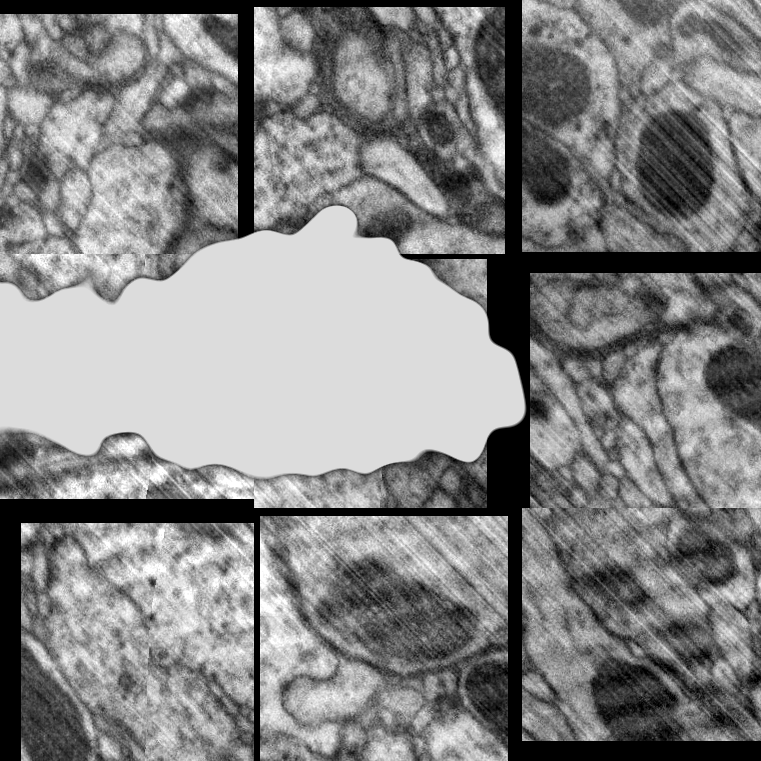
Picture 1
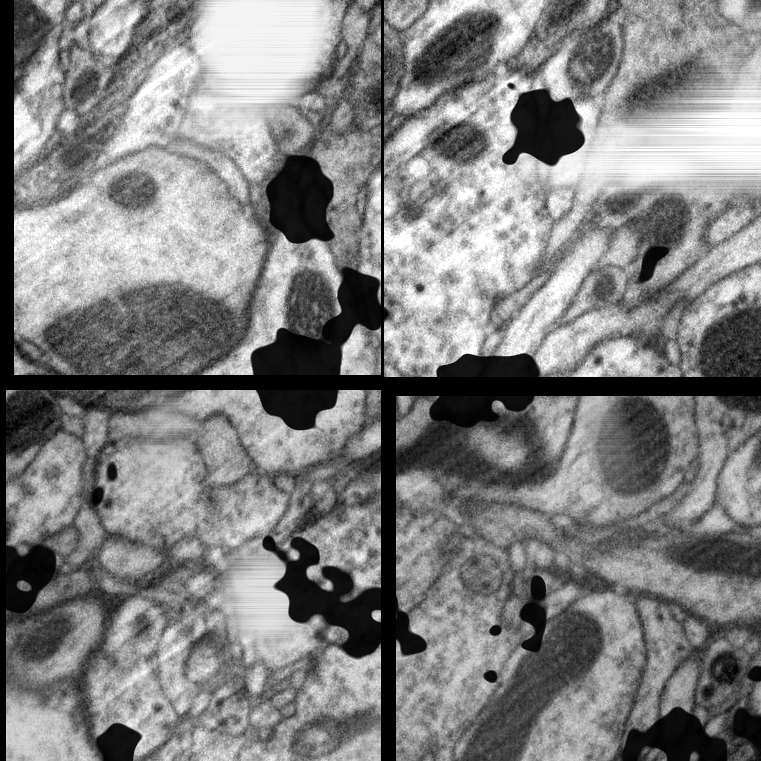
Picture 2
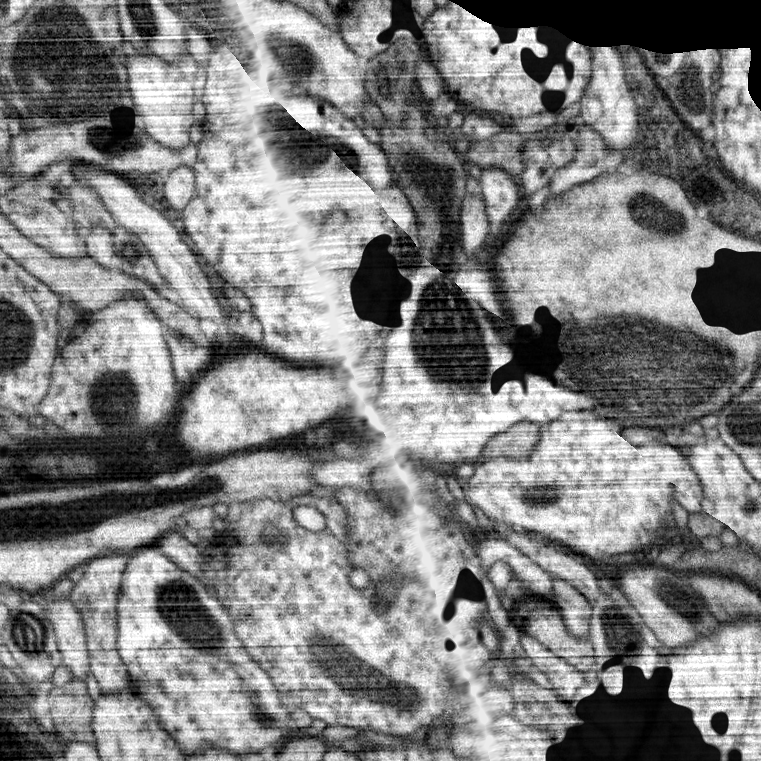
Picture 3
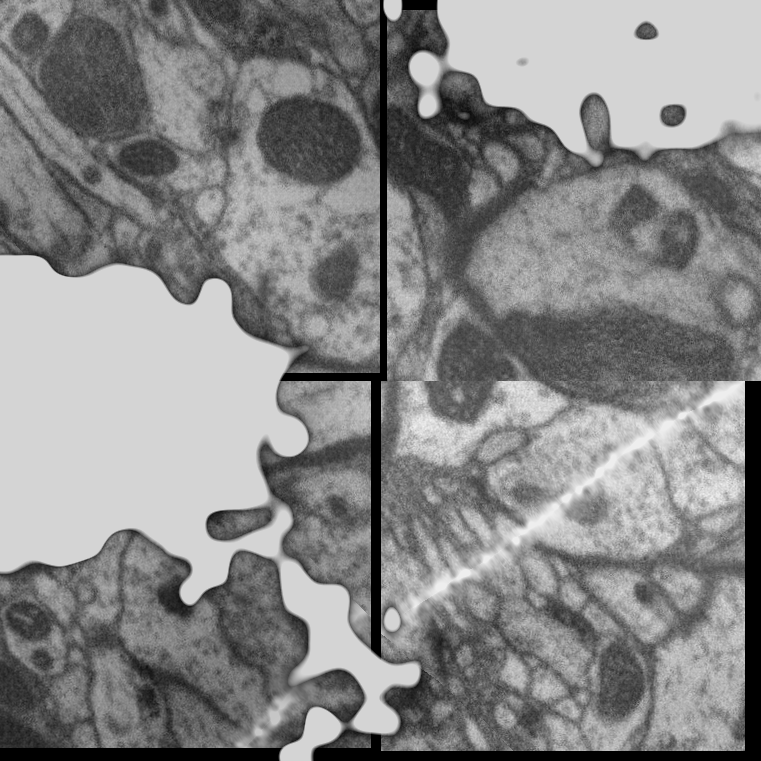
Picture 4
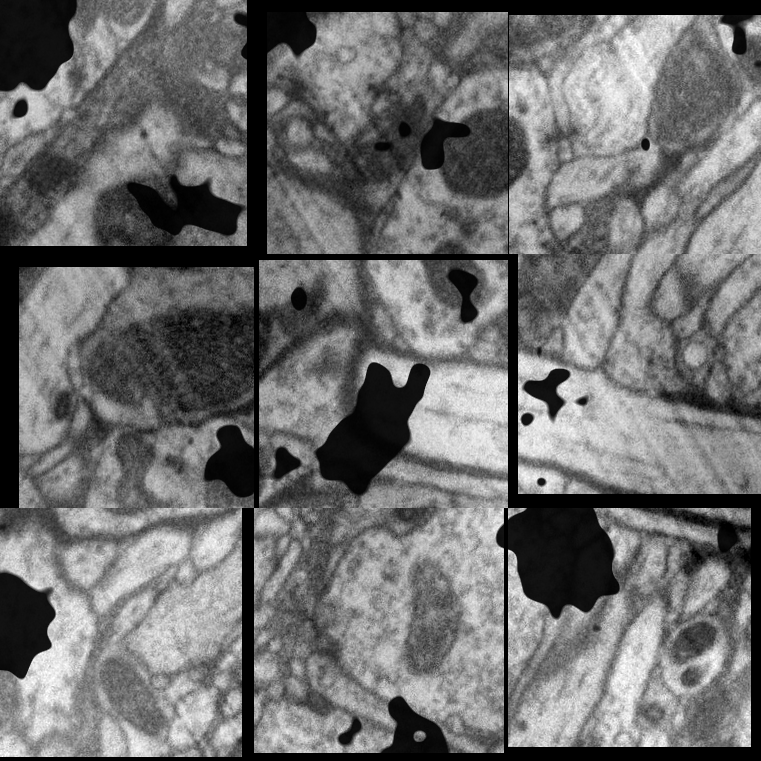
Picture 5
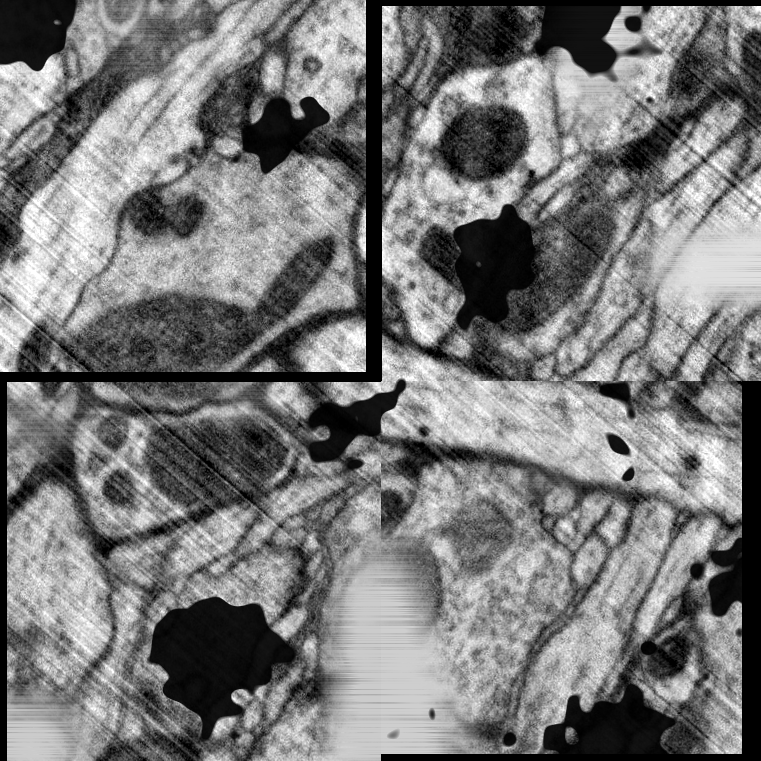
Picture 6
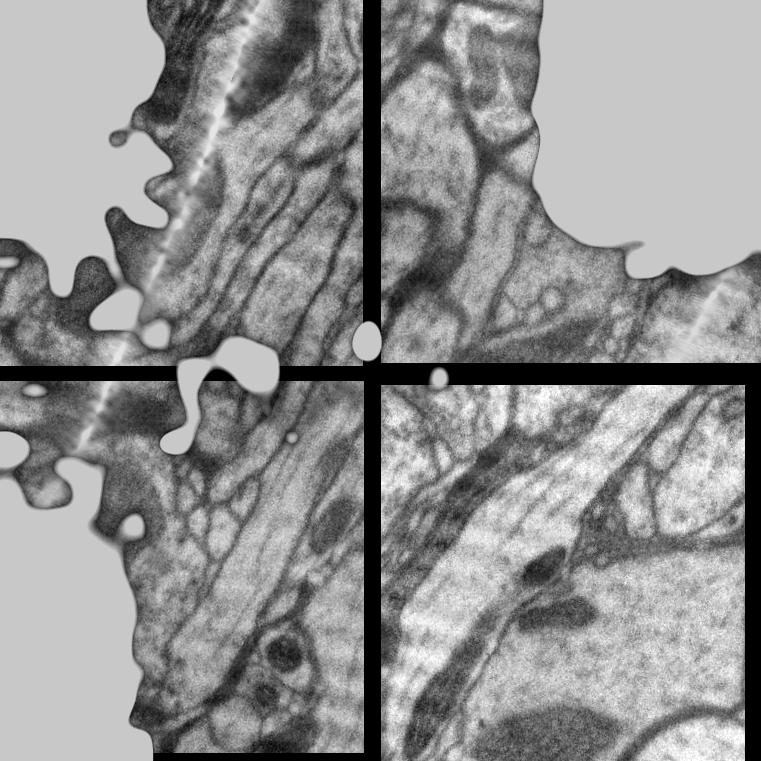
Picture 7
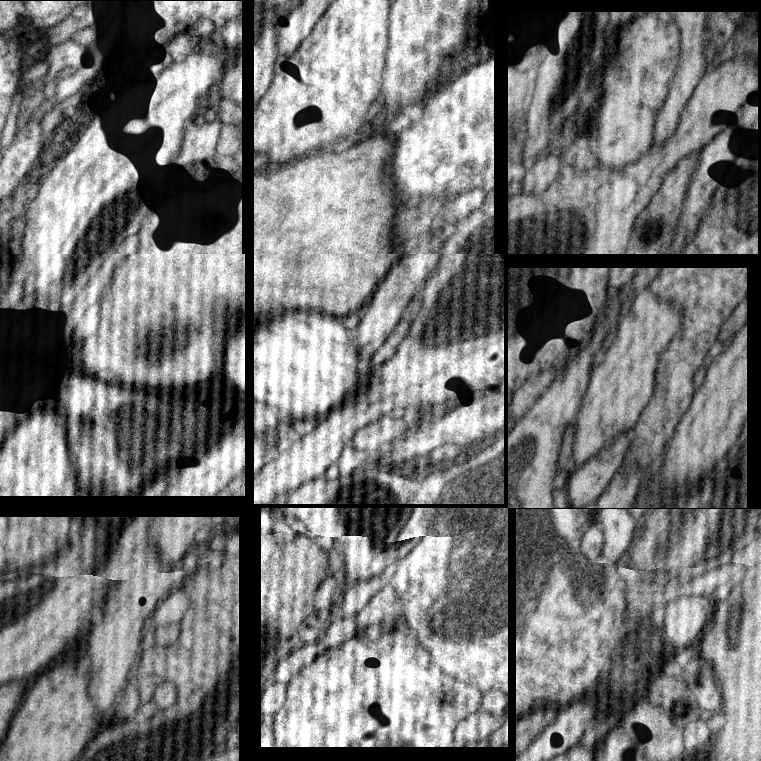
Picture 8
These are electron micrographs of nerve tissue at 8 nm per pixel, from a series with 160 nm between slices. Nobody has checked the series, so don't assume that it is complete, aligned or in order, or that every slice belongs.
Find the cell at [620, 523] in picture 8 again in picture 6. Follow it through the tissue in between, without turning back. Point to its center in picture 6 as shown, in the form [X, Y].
[587, 564]

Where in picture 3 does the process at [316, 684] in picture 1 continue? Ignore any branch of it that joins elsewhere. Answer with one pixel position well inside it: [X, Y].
[516, 442]

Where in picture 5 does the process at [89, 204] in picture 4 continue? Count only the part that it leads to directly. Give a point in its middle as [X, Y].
[725, 187]

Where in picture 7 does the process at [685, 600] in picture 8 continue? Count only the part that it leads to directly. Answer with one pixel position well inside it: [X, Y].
[285, 603]

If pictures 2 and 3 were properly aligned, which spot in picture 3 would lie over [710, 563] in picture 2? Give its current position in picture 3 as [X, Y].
[49, 527]

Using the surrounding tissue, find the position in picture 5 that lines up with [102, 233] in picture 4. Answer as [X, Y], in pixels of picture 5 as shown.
[677, 249]

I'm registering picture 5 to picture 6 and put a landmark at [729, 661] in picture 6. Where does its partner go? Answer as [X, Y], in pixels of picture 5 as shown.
[737, 655]

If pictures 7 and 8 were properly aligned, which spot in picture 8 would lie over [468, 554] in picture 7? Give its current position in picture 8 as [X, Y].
[83, 161]

